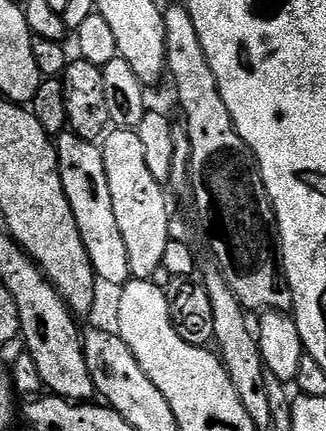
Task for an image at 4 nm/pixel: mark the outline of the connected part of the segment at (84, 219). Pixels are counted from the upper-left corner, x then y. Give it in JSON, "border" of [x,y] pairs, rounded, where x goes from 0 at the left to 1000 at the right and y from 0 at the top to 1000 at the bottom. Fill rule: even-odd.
{"border":[[[199,304],[169,320],[172,357],[184,413],[202,462],[215,471],[215,490],[227,490],[227,517],[239,517],[239,545],[252,545],[252,564],[264,564],[264,592],[276,592],[276,610],[294,631],[298,654],[353,666],[377,666],[405,643],[399,601],[387,594],[387,561],[374,555],[374,536],[362,536],[362,508],[350,508],[350,469],[337,462],[337,425],[325,425],[325,378],[313,378],[313,343],[298,329],[267,327],[218,304]]]}

